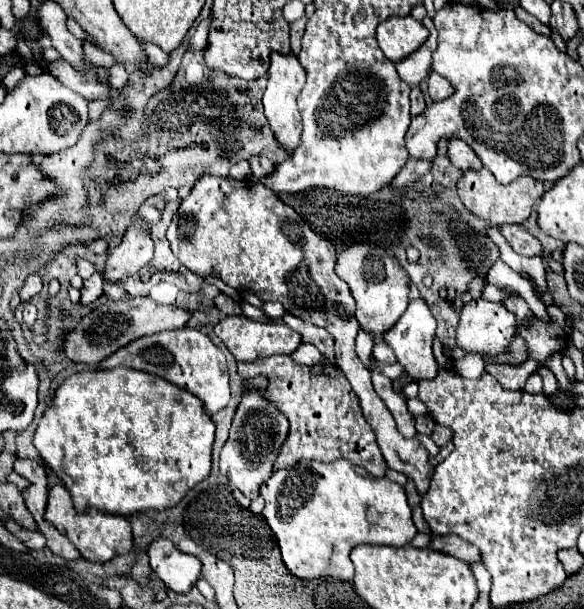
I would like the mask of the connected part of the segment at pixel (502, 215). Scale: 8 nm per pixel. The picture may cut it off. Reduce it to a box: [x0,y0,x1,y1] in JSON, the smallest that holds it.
[457,167,545,227]

